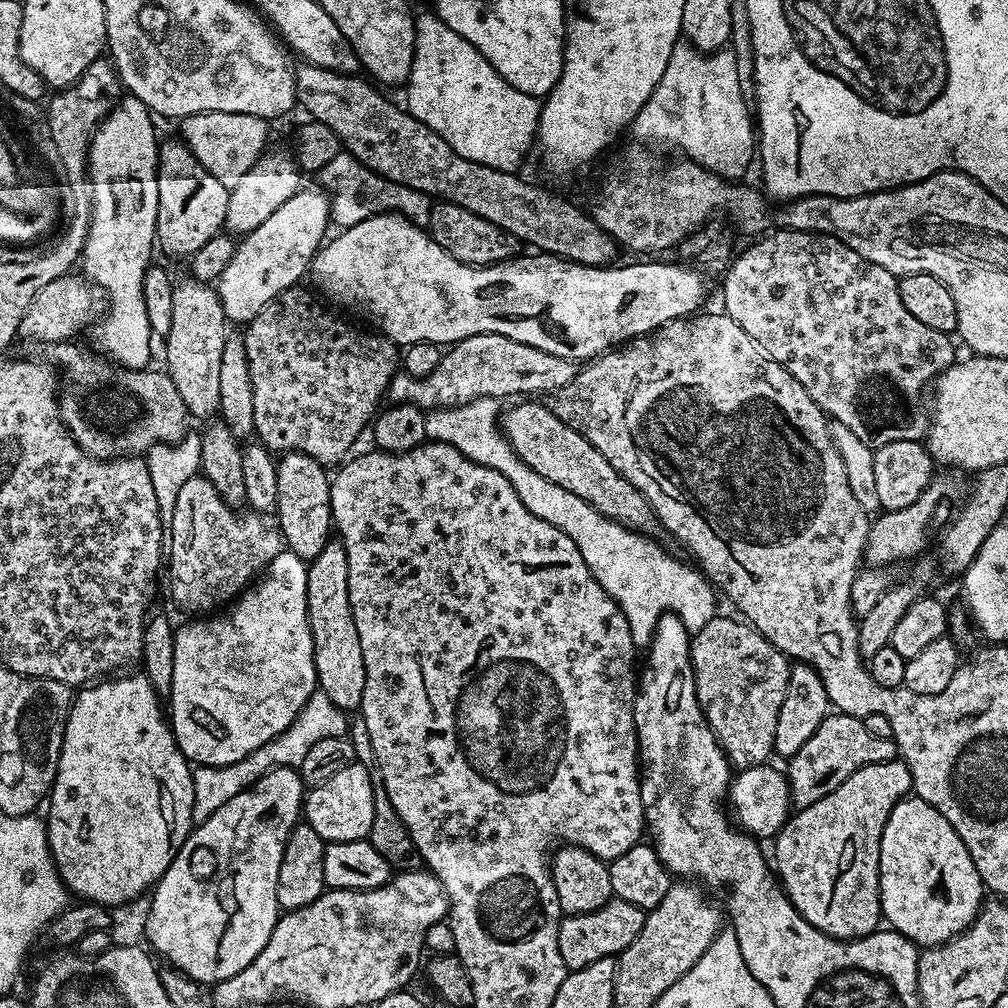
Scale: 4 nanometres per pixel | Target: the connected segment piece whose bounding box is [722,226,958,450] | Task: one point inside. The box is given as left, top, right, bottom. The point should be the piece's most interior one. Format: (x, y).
(832, 319)

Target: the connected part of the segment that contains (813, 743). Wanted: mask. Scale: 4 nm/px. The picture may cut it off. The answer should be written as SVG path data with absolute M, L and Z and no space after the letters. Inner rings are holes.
M844 712L829 714L814 730L814 735L798 750L798 754L787 757L786 775L788 777L788 792L792 795L792 803L797 809L818 802L830 790L838 790L850 774L862 770L862 766L874 766L882 762L897 759L896 741L891 736L878 738L866 730L863 719L858 716L847 716Z

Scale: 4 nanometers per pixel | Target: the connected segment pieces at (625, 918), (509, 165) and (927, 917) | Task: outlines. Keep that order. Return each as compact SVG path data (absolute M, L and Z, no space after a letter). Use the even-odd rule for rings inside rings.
M613 898L606 902L606 906L590 910L590 914L564 916L558 925L558 954L562 954L565 969L577 972L590 962L598 962L607 956L619 956L626 946L630 946L630 942L634 942L634 938L638 938L638 930L642 930L645 915L645 909Z
M435 11L419 13L414 26L414 62L406 81L406 110L430 126L462 158L516 172L540 130L541 101L514 90L462 34L454 34Z
M915 794L899 800L880 843L880 911L891 931L924 948L944 944L967 930L985 899L982 878L954 826Z

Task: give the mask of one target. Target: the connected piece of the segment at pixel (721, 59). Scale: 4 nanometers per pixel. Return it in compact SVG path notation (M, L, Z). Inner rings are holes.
M687 42L676 43L658 86L654 86L654 94L646 98L646 106L642 106L642 110L638 110L632 119L631 135L636 135L633 137L637 141L652 146L673 144L684 151L681 153L687 159L701 164L703 168L709 168L721 178L740 178L751 164L753 167L758 152L758 136L754 131L749 101L748 104L744 101L744 92L740 89L740 68L736 65L736 56L728 51L699 52Z

